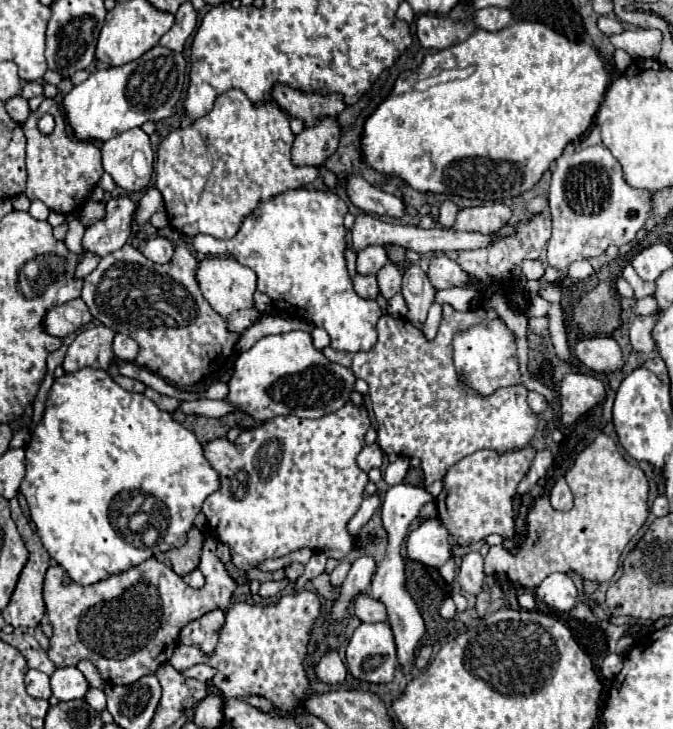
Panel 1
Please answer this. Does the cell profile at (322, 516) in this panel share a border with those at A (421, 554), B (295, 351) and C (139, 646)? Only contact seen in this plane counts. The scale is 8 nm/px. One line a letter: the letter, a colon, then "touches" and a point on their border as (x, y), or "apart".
A: apart
B: touches (306, 417)
C: touches (214, 535)

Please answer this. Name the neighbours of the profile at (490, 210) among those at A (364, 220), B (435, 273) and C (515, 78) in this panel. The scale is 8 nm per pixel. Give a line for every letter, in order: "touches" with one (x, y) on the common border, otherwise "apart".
A: touches (475, 230)
B: apart
C: touches (493, 201)

